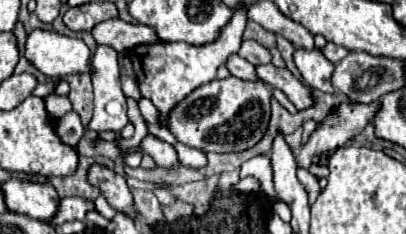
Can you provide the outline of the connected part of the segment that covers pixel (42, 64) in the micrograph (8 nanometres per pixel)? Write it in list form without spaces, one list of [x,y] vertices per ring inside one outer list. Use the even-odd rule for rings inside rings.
[[[33,29],[25,41],[25,57],[47,77],[65,77],[89,71],[89,49],[77,37]]]

